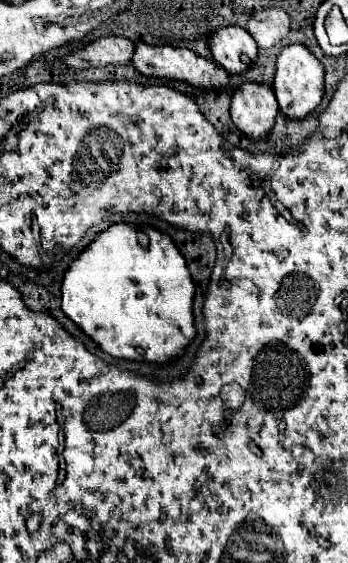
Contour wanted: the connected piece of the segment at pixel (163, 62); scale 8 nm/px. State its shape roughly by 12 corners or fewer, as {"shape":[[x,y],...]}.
{"shape":[[136,42],[144,76],[202,90],[230,86],[230,74],[188,48]]}

